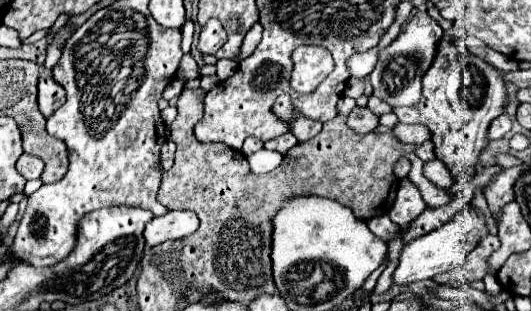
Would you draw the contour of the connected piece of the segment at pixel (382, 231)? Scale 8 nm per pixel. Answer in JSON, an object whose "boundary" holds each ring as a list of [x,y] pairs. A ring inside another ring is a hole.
{"boundary":[[[388,215],[372,217],[372,219],[368,221],[368,227],[370,227],[378,237],[382,237],[384,241],[388,241],[386,237],[390,237],[390,235],[396,231],[396,227],[392,227],[392,223],[390,223],[390,217],[388,217]]]}

